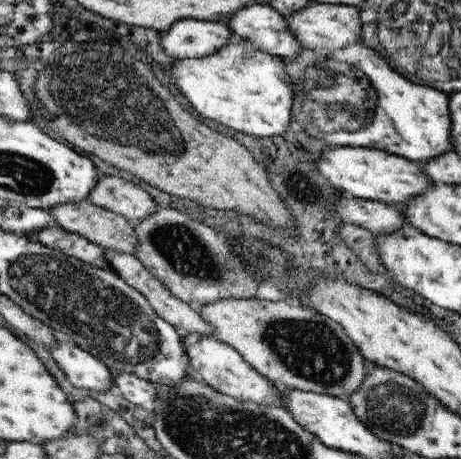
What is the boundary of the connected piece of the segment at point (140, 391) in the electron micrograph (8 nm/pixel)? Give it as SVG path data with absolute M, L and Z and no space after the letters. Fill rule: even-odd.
M115 372L114 385L134 405L150 410L156 401L157 385L132 373Z

